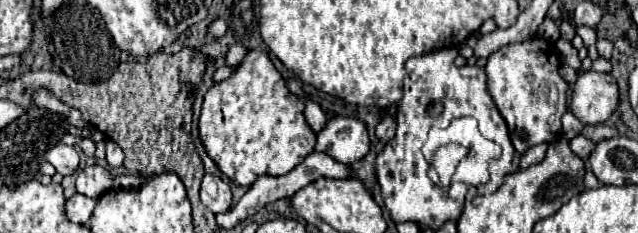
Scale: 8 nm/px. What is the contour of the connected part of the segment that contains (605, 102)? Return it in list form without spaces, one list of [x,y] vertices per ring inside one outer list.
[[[583,72],[573,88],[571,112],[583,124],[603,124],[619,104],[619,86],[611,74]]]

